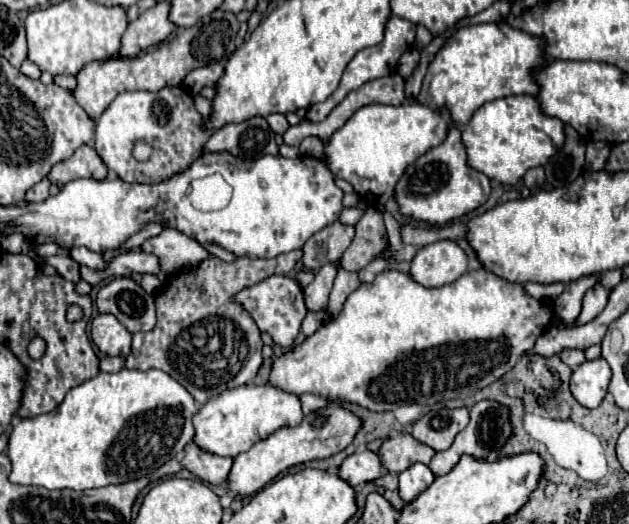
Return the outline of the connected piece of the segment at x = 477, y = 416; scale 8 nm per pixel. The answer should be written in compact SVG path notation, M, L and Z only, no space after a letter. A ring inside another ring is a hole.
M478 401L472 409L470 409L470 423L456 435L454 443L450 449L446 451L438 451L430 463L432 473L438 475L446 475L462 455L470 455L476 457L480 461L496 461L498 459L498 451L506 445L506 441L512 437L512 423L510 423L510 409L504 407L498 401ZM502 415L504 415L504 425L502 425ZM504 427L504 431L502 431Z

